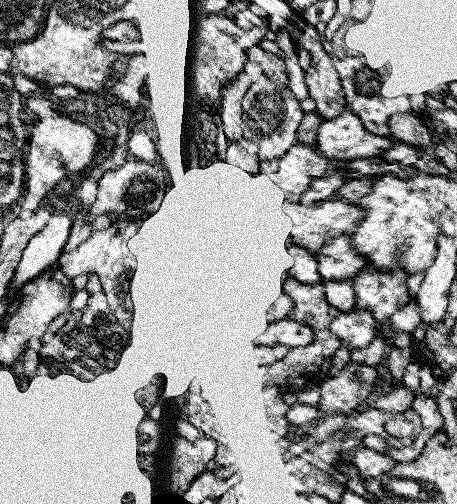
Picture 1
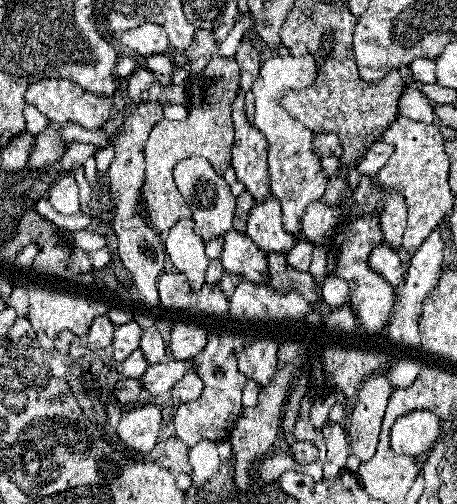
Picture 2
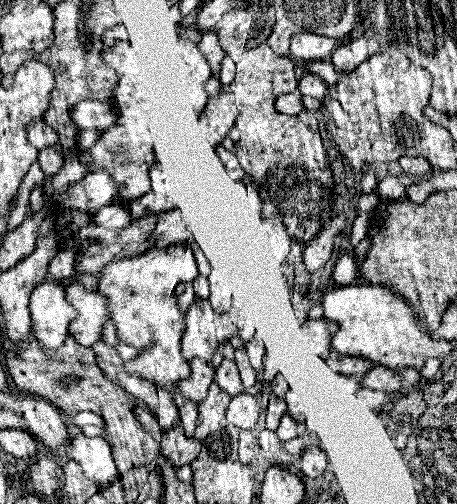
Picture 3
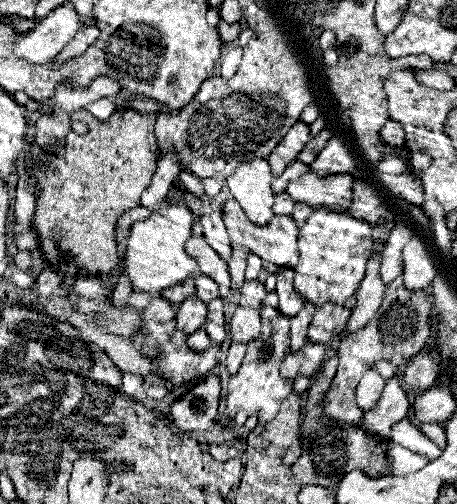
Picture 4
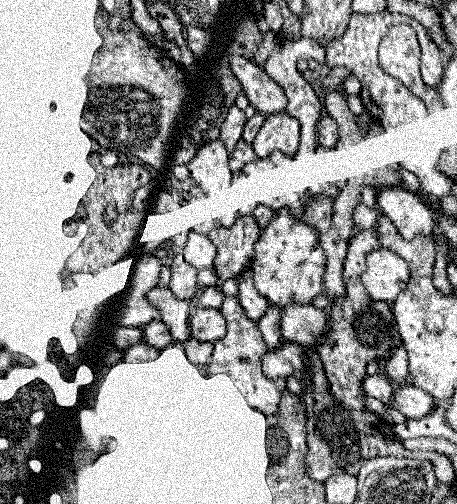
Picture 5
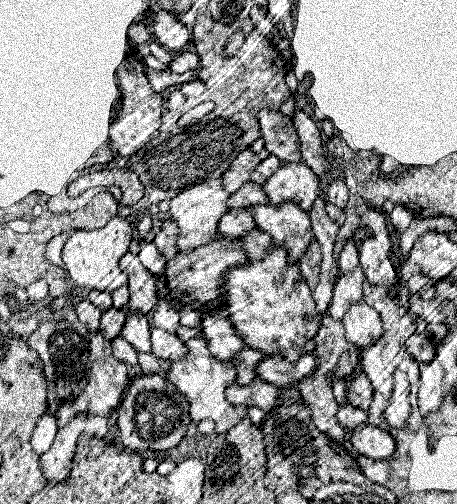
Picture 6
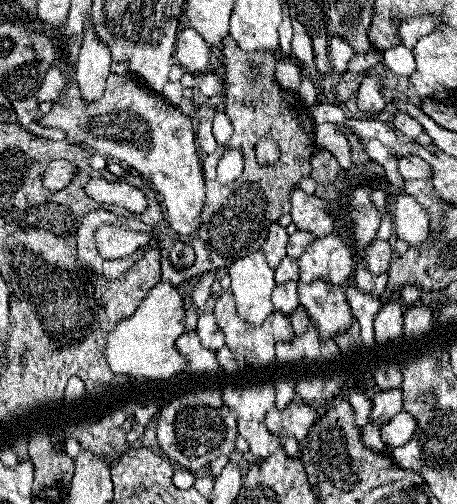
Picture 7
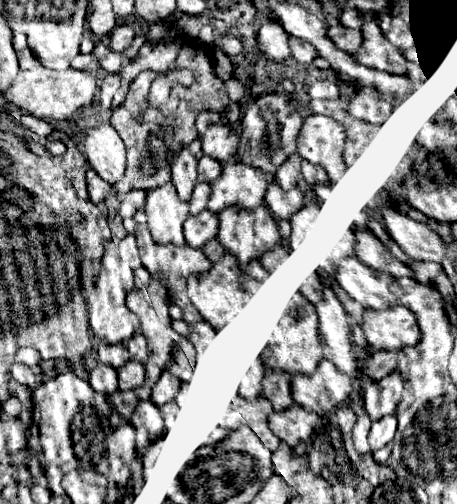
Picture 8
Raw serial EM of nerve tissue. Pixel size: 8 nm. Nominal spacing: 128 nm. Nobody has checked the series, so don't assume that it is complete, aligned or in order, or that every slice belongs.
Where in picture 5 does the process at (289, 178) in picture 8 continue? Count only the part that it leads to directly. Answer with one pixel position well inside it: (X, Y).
(328, 131)

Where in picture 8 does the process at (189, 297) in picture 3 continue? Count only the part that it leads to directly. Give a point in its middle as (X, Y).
(215, 251)

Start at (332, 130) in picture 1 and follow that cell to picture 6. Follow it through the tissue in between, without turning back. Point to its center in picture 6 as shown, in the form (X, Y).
(299, 183)

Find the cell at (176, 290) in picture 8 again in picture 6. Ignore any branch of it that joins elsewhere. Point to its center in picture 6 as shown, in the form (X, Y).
(190, 277)

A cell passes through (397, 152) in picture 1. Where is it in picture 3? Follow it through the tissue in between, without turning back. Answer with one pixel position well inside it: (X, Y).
(112, 217)

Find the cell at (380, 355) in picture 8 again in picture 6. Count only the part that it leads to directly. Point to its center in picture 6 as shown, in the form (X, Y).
(361, 390)

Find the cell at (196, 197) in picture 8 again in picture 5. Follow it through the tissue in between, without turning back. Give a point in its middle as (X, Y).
(244, 153)

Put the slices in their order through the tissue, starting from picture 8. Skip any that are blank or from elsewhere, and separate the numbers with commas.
8, 7, 6, 5, 4, 3, 2, 1

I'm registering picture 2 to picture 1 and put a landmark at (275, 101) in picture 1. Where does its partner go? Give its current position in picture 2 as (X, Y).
(207, 173)

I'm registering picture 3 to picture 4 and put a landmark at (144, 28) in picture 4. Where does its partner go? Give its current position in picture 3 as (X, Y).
(392, 105)

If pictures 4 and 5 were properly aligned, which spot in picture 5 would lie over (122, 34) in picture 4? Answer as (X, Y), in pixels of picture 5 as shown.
(100, 101)

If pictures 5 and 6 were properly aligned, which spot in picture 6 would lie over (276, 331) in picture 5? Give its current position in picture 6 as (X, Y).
(249, 361)

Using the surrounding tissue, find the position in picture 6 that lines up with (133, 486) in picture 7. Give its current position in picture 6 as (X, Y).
(93, 476)

